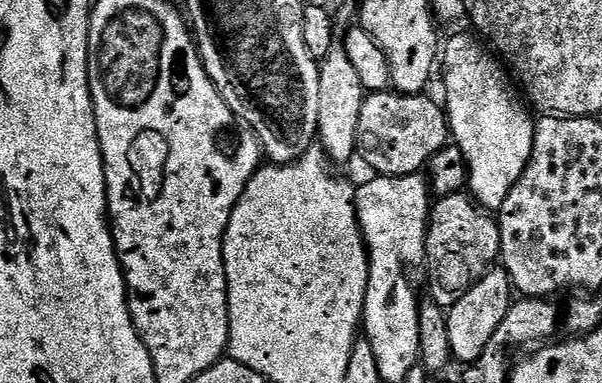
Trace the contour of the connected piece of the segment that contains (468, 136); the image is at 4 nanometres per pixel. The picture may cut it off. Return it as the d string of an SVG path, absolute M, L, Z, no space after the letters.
M477 36L474 37L454 37L446 45L444 113L448 118L448 129L452 134L453 144L454 141L458 144L457 152L466 160L468 189L473 200L483 210L486 208L498 211L501 210L504 199L508 199L512 187L521 179L522 172L532 155L535 122L530 121L529 115L514 102L514 97L506 86L507 70L500 64L499 58L483 48Z

